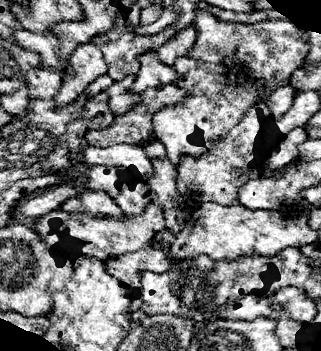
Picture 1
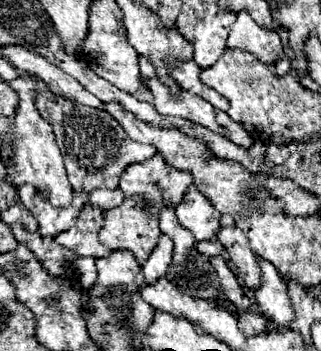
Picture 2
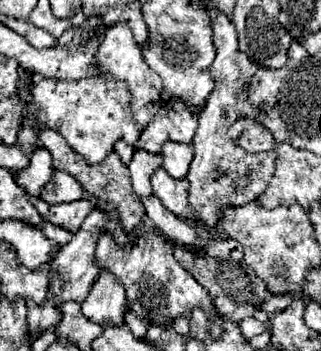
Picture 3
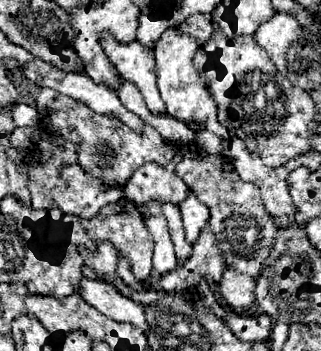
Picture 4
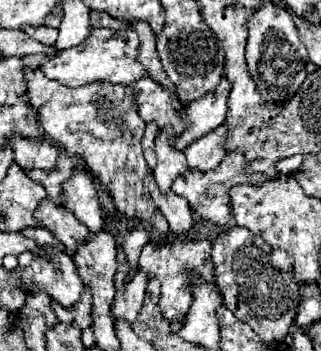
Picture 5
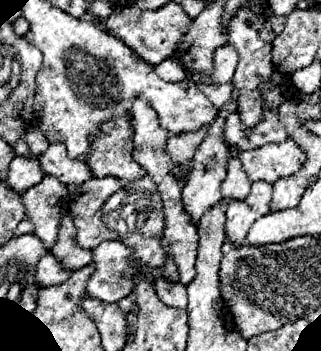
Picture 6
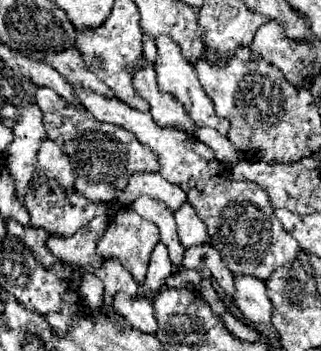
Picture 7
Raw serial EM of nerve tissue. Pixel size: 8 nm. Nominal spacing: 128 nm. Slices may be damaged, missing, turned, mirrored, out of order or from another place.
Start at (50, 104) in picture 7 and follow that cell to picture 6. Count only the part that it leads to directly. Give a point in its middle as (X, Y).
(111, 147)

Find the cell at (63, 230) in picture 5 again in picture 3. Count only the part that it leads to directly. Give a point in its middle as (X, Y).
(68, 216)

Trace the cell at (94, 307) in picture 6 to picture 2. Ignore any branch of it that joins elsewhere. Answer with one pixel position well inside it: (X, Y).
(233, 291)

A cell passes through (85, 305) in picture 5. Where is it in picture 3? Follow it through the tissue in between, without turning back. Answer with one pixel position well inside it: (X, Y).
(40, 317)

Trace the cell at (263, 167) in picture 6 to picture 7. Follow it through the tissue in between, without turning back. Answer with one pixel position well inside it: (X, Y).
(298, 59)

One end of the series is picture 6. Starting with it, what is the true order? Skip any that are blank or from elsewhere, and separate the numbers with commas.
6, 2, 7, 4, 1, 3, 5

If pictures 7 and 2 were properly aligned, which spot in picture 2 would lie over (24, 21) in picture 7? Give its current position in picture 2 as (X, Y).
(6, 3)

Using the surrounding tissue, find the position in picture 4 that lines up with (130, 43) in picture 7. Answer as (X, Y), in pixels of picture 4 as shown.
(130, 42)

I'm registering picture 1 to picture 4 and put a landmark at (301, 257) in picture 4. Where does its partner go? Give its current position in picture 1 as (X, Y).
(28, 281)

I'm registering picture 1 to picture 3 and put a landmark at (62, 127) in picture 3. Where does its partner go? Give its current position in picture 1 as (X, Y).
(207, 109)

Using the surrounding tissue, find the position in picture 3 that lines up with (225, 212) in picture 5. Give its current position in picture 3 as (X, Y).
(203, 215)

